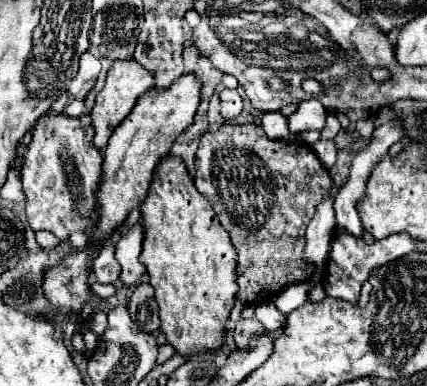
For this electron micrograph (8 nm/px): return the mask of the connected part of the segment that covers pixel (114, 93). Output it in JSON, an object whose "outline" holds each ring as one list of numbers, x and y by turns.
{"outline":[[115,61,113,67,107,73,107,83,105,87,97,93,95,97,95,105,91,111,91,125,93,125,93,145,97,149,105,149,107,141,111,137,111,133,115,131,115,127,131,113,135,101,147,93,149,89,153,89,153,77,149,71,145,71,143,67,139,67,135,61]]}

